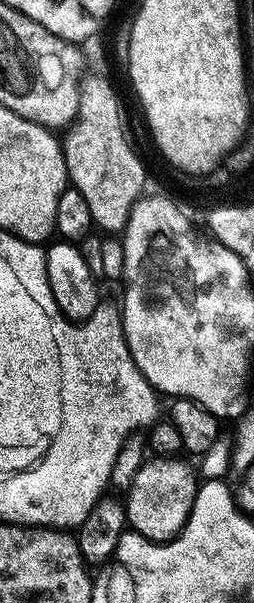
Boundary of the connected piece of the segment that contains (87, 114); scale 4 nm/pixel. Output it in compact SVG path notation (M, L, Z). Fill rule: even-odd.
M94 74L83 89L79 113L75 121L66 127L67 135L61 138L67 176L70 185L85 196L92 223L100 231L107 230L103 232L121 232L127 226L133 204L144 193L145 189L140 185L142 171L128 153L127 143L123 142L115 96L110 86Z

